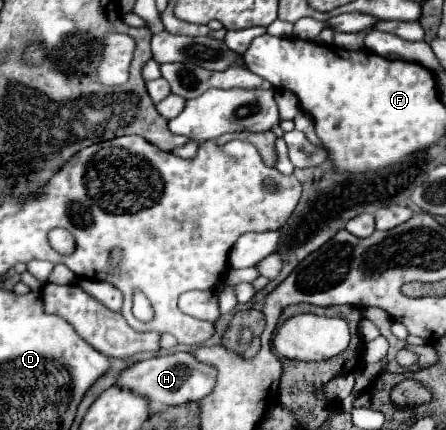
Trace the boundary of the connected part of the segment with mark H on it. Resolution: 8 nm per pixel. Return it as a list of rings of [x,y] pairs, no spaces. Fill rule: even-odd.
[[[176,352],[170,356],[158,356],[150,360],[142,360],[128,370],[124,370],[116,382],[116,386],[130,388],[150,402],[156,402],[156,412],[168,406],[180,406],[186,402],[200,402],[216,384],[216,368],[204,362],[198,362],[190,352]]]

